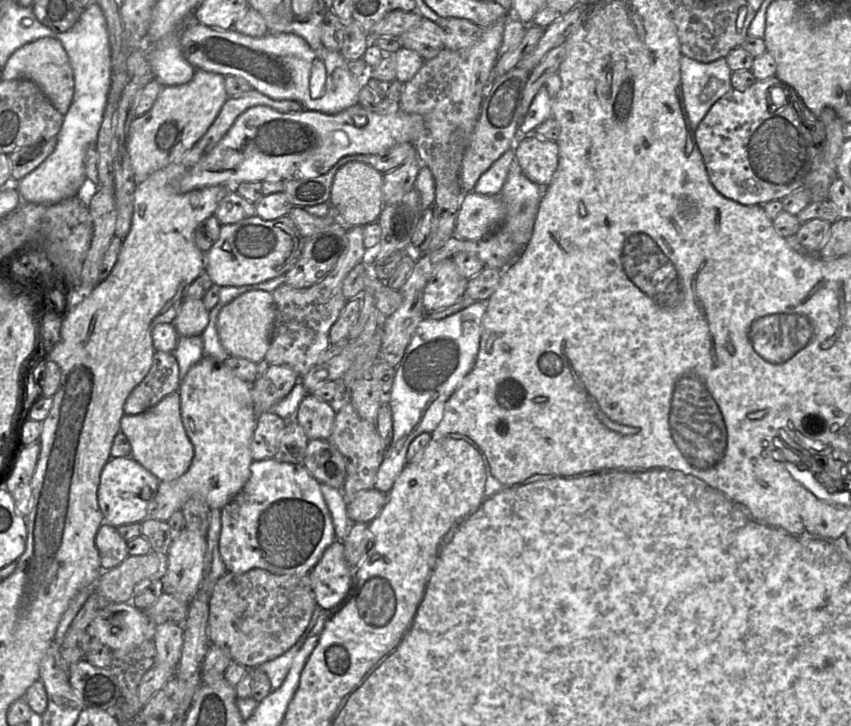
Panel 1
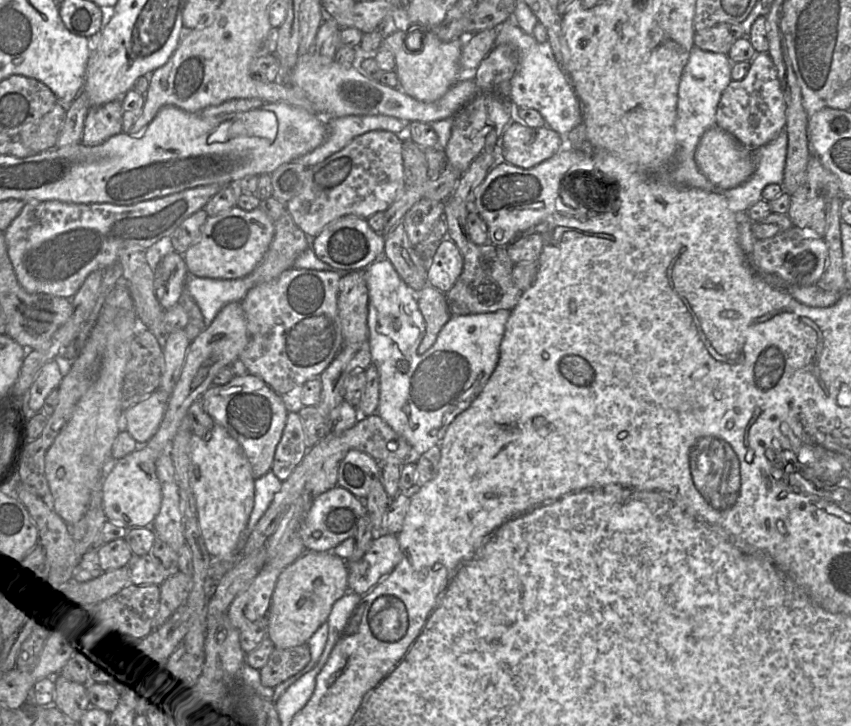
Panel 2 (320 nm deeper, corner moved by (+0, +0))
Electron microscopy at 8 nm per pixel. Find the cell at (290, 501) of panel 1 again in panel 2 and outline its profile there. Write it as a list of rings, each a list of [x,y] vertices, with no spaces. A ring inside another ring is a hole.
[[[335,486],[320,494],[312,502],[299,528],[299,534],[306,550],[332,551],[345,539],[355,537],[359,520],[366,514],[364,501],[345,488]]]

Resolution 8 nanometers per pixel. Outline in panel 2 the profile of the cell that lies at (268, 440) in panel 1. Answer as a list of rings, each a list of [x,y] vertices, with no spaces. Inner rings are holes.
[[[289,411],[270,471],[284,482],[301,463],[307,450],[302,420],[298,412]]]

